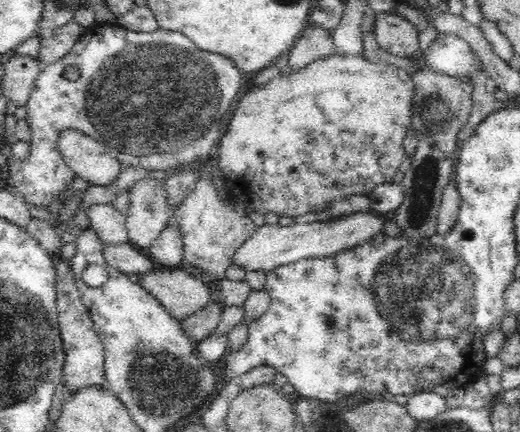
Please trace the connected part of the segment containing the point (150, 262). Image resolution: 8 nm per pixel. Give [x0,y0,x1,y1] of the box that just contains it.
[105,242,159,274]

